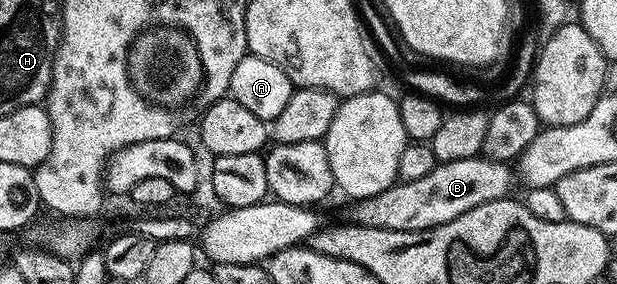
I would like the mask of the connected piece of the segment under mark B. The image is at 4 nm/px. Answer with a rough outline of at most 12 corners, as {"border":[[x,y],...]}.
{"border":[[508,162],[436,164],[358,202],[378,229],[432,229],[504,200]]}

